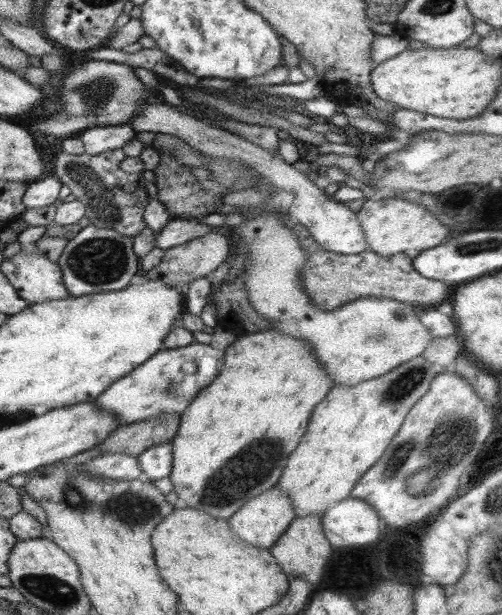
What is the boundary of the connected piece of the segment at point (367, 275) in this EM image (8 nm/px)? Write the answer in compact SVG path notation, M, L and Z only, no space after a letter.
M295 223L291 228L299 240L301 250L305 250L305 265L301 269L301 284L313 304L322 311L337 309L341 305L359 300L363 297L389 297L394 301L413 306L415 309L437 308L443 301L451 299L451 289L443 281L435 281L423 277L413 268L412 259L407 254L383 257L379 253L369 251L357 255L345 256L323 249L310 231Z

